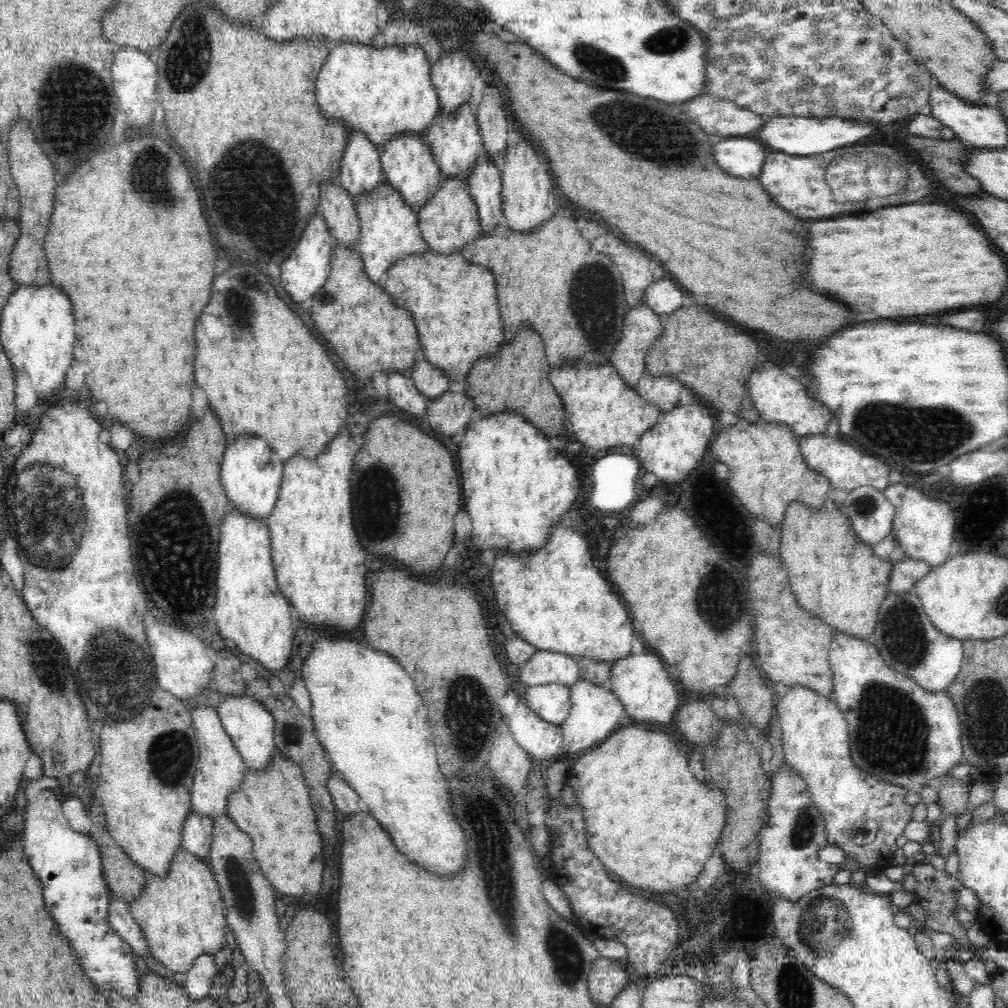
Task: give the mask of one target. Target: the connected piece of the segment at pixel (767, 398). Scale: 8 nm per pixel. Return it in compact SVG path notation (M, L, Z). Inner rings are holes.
M772 364L768 372L756 370L754 374L751 374L748 385L751 402L759 412L761 419L786 425L798 440L826 432L828 424L832 421L832 412L820 401L809 397L807 390L804 390L804 386L798 382L798 378L786 376L782 370L778 370Z

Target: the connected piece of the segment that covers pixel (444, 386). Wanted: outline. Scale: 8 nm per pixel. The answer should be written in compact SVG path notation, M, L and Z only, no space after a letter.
M421 357L413 366L409 376L415 384L415 388L426 398L431 401L440 398L454 386L448 377L434 365L430 365Z

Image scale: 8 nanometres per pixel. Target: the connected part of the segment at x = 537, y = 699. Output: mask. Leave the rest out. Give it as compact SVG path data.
M561 684L534 685L525 692L525 701L542 720L561 725L570 710L570 689Z

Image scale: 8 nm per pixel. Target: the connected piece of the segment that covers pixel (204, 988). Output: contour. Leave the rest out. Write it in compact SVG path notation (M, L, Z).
M199 956L192 968L185 974L186 992L190 992L190 1000L208 997L217 974L218 969L214 963L214 957Z

